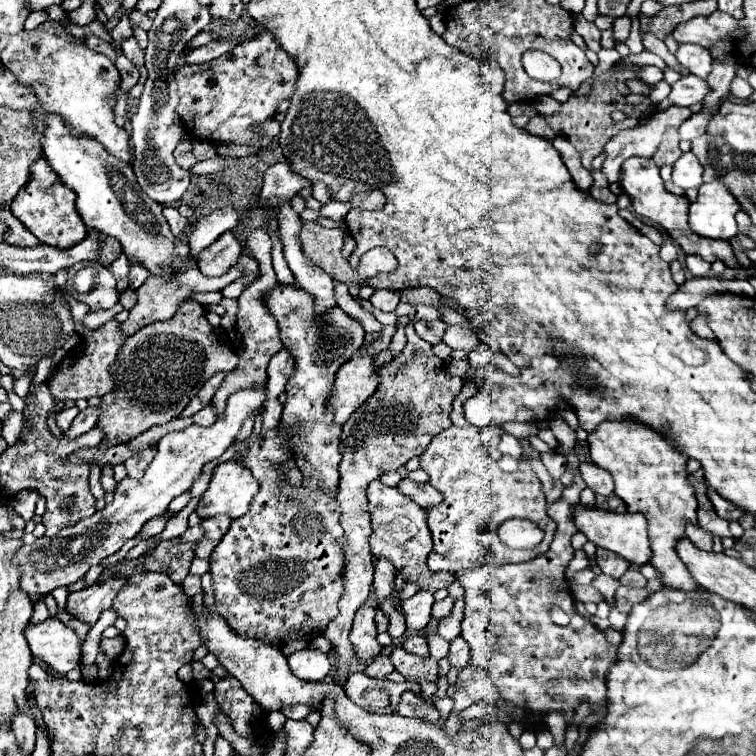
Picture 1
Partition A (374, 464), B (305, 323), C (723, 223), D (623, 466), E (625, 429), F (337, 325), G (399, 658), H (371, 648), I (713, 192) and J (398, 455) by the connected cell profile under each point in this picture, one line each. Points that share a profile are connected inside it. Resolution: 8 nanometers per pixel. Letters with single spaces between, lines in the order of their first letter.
A J
B F
C I
D E
G
H

